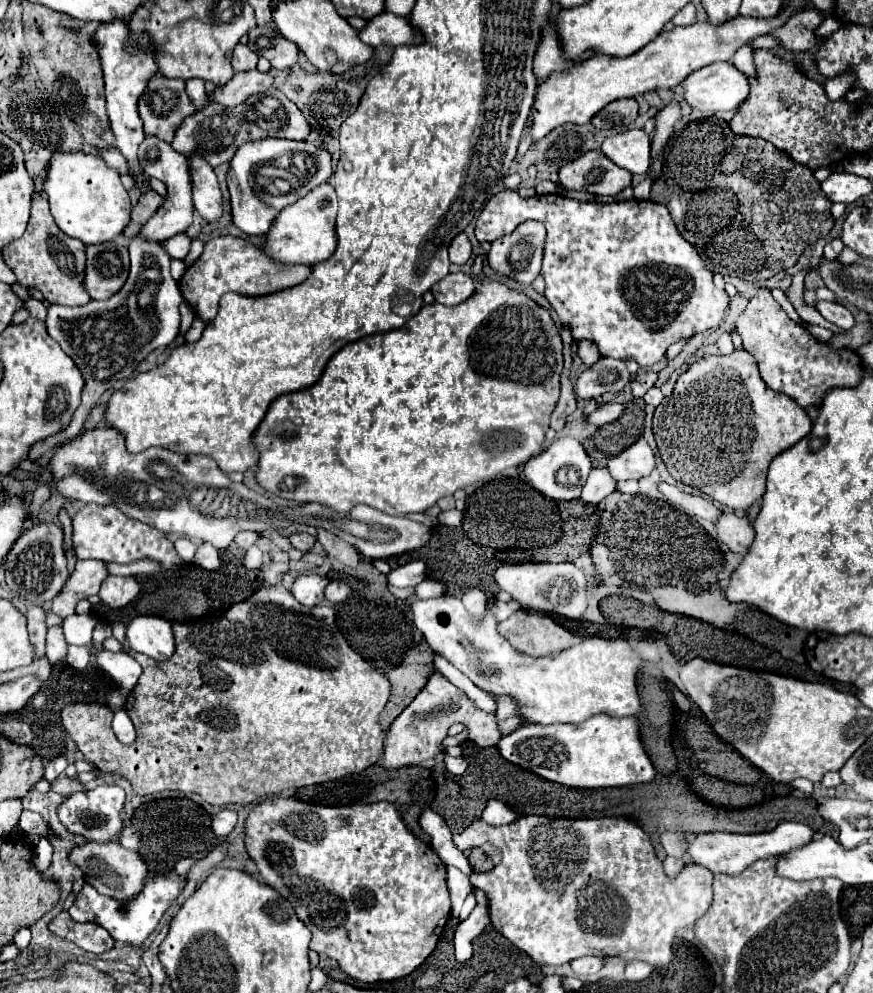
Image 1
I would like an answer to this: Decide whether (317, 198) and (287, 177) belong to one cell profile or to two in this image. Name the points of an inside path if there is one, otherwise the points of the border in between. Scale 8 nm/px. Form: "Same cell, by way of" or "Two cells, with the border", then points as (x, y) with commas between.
Two cells, with the border (269, 231), (272, 221), (284, 207), (296, 203), (296, 201), (299, 201), (304, 195), (307, 195), (312, 189), (319, 187), (322, 183), (330, 182)

